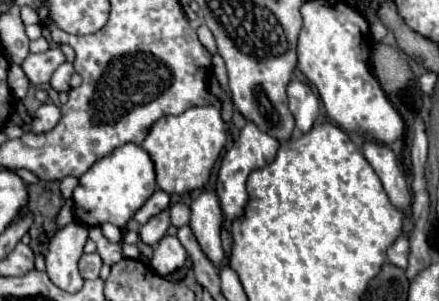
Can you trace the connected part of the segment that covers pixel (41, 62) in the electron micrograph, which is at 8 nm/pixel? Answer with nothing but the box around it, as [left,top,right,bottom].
[21,48,65,86]

